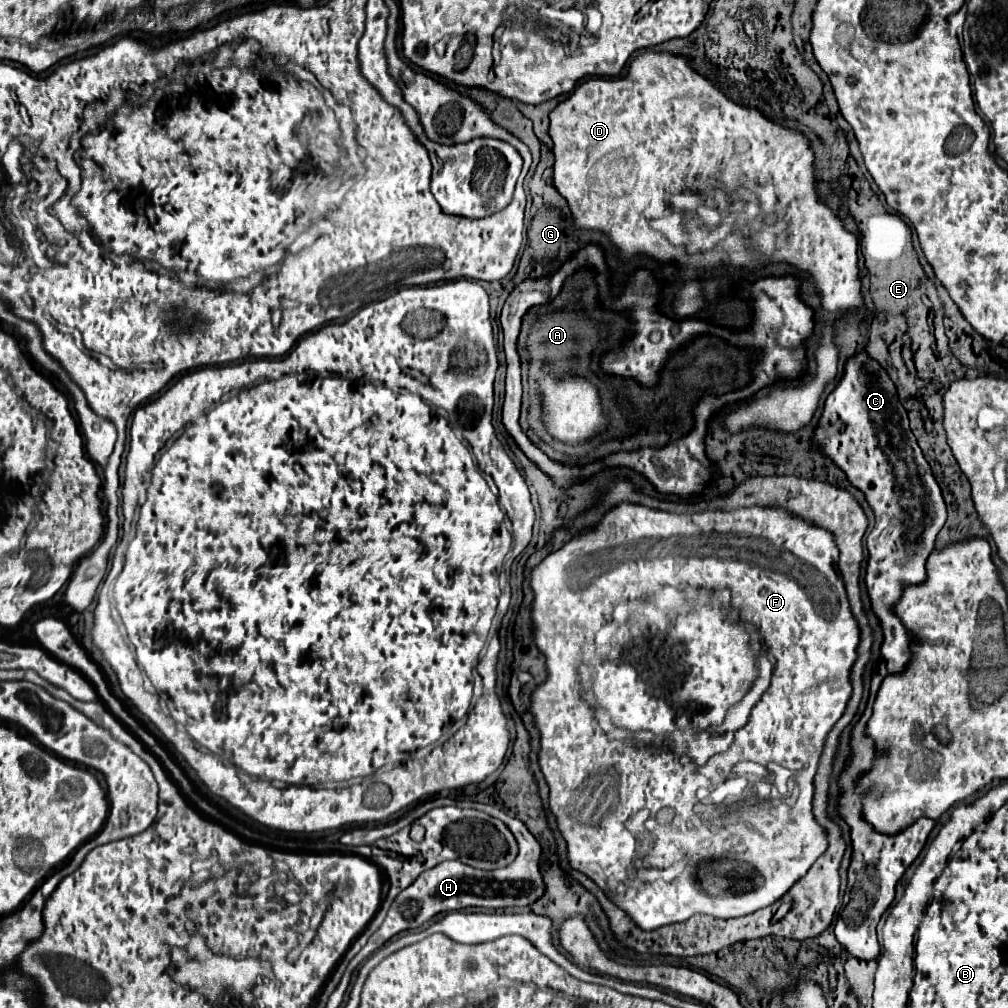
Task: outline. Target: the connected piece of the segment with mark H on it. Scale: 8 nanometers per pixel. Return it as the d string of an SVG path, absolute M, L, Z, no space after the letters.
M470 802L470 808L482 810L490 816L502 820L512 830L512 834L516 836L516 840L520 844L520 856L514 860L514 864L510 864L508 868L500 868L500 870L476 870L476 868L470 868L462 862L442 862L442 864L434 866L432 870L422 872L408 888L404 888L396 896L396 900L392 902L392 906L388 910L384 924L380 926L378 932L372 934L370 942L360 950L360 954L356 956L352 966L358 966L368 954L372 954L376 948L380 948L384 942L388 942L398 932L404 932L410 928L420 928L424 922L428 922L430 918L434 918L440 912L462 910L462 908L490 908L490 910L522 908L522 906L534 904L534 900L544 896L546 886L544 886L544 878L540 872L542 848L540 848L538 840L526 828L526 824L508 816L506 812L502 812L496 806Z

